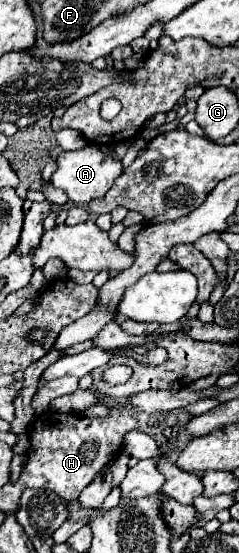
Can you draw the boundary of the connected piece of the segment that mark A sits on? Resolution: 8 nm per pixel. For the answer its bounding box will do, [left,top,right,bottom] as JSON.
[51,144,123,206]

